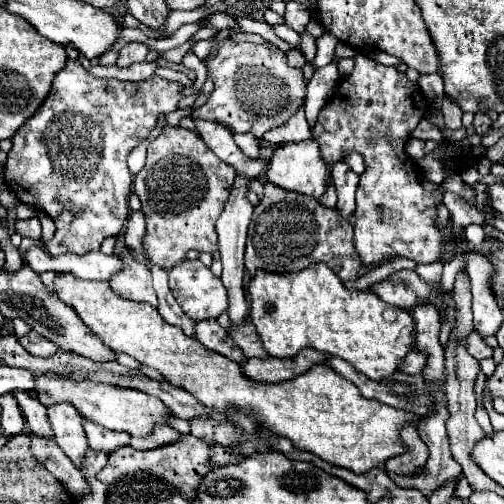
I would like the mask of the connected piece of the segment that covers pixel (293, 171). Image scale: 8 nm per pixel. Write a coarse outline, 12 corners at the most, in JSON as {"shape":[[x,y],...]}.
{"shape":[[315,140],[275,146],[267,180],[321,198],[331,172]]}

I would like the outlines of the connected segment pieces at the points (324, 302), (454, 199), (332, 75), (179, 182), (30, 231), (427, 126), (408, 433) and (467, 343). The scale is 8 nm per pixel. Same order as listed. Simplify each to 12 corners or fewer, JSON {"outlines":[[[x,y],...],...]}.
{"outlines":[[[327,264],[257,270],[269,356],[339,356],[383,380],[413,346],[407,310]],[[445,192],[443,204],[451,212],[454,237],[463,228],[485,224],[485,214],[457,194]],[[335,58],[309,80],[305,114],[309,126],[337,90]],[[169,126],[133,182],[143,246],[171,270],[217,252],[235,170]],[[37,216],[17,220],[15,232],[27,238],[39,238],[41,222]],[[425,118],[413,130],[415,138],[443,142],[439,132]],[[413,424],[401,428],[405,452],[385,462],[395,474],[413,474],[429,458]],[[473,330],[461,344],[477,360],[493,356],[483,336]]]}

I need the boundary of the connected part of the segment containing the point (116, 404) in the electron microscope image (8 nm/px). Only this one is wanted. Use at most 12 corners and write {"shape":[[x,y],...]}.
{"shape":[[33,372],[45,408],[147,436],[169,414],[139,390]]}

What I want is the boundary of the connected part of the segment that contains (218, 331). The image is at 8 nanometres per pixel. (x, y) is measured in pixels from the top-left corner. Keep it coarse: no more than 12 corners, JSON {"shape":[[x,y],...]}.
{"shape":[[217,320],[193,322],[195,338],[209,350],[243,362],[241,348]]}

